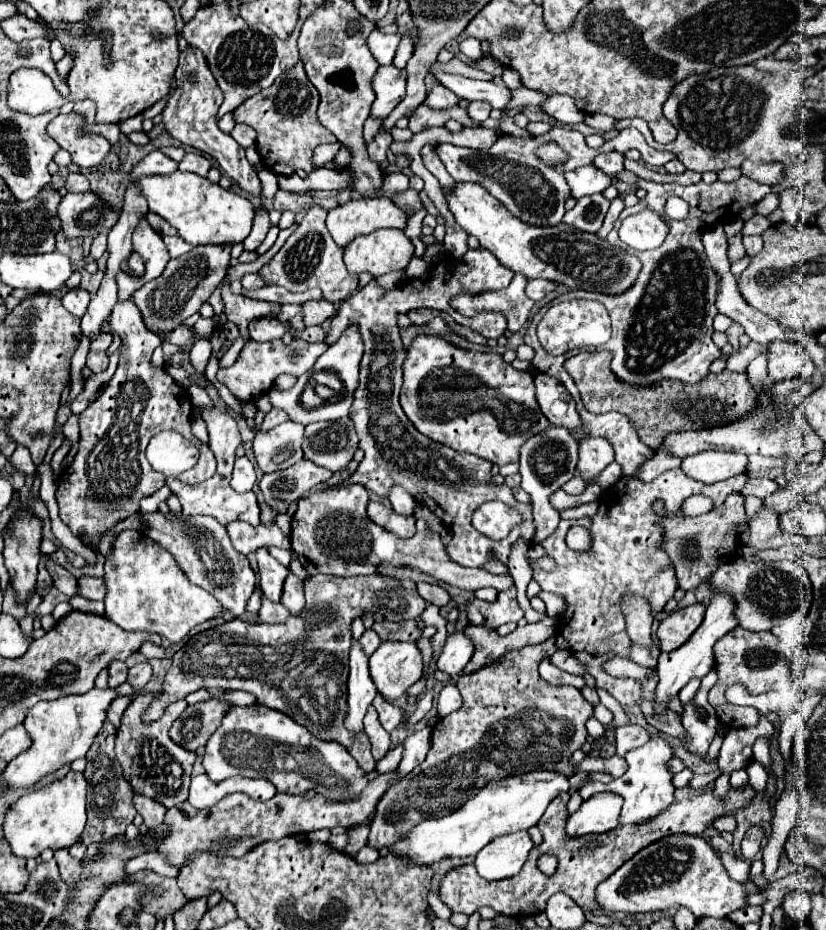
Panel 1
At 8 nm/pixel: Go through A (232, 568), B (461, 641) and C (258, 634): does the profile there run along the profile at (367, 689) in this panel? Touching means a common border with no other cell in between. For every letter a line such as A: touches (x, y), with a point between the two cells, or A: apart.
A: apart
B: apart
C: touches (346, 696)

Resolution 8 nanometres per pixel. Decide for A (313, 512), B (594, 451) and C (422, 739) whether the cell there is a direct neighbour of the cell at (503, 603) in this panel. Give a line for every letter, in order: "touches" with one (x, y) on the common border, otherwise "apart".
A: touches (506, 589)
B: apart
C: apart

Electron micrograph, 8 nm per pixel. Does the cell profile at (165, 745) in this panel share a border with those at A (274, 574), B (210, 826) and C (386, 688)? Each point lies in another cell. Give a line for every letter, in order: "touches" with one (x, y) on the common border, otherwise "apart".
A: apart
B: touches (177, 803)
C: apart

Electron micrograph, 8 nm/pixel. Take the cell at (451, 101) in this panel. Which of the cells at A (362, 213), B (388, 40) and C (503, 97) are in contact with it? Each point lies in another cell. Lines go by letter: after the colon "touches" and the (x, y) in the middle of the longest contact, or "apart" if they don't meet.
A: apart
B: apart
C: touches (448, 88)

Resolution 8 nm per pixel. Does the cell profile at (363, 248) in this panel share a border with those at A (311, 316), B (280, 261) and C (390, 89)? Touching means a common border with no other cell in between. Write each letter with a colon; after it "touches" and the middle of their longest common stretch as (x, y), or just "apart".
A: apart
B: touches (345, 263)
C: apart

